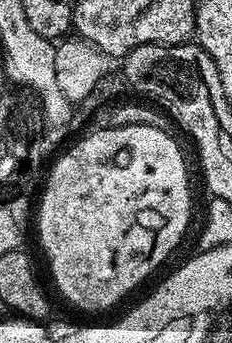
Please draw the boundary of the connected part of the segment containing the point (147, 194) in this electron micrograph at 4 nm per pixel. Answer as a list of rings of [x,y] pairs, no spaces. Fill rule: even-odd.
[[[120,126],[119,128],[94,128],[83,140],[78,140],[58,161],[46,180],[46,189],[42,192],[42,201],[37,201],[38,240],[42,243],[42,252],[46,255],[46,264],[50,267],[50,276],[58,287],[58,292],[70,304],[78,308],[87,308],[98,312],[101,308],[110,308],[118,304],[141,280],[146,280],[170,255],[174,247],[182,240],[186,227],[190,224],[190,176],[186,173],[186,160],[182,157],[182,148],[173,140],[170,132],[156,126]]]

